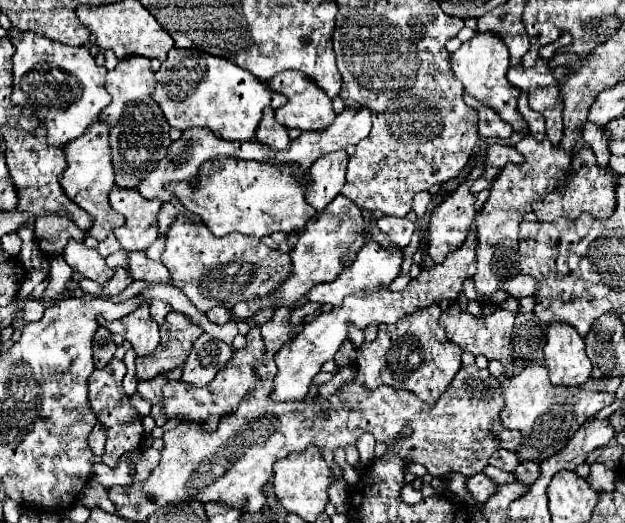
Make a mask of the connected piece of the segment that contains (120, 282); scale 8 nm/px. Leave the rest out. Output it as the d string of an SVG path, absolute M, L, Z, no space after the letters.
M115 270L113 278L103 286L101 294L103 294L103 296L115 296L115 294L121 294L129 284L131 284L129 274L125 274L125 270Z

